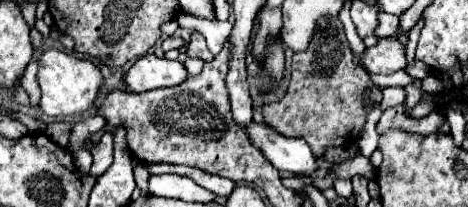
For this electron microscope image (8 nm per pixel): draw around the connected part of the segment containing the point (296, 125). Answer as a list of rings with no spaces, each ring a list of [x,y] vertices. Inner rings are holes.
[[[341,20],[325,22],[321,30],[317,30],[313,48],[305,52],[297,52],[293,55],[293,64],[291,64],[291,82],[287,88],[287,94],[277,102],[277,104],[267,104],[263,106],[263,116],[265,122],[275,126],[281,134],[285,136],[301,136],[307,140],[315,156],[321,156],[327,146],[343,146],[343,144],[353,144],[359,138],[359,130],[365,124],[365,112],[361,104],[361,94],[365,88],[373,90],[373,100],[381,100],[381,90],[369,80],[365,70],[361,70],[353,62],[353,54],[349,50],[343,24]]]

